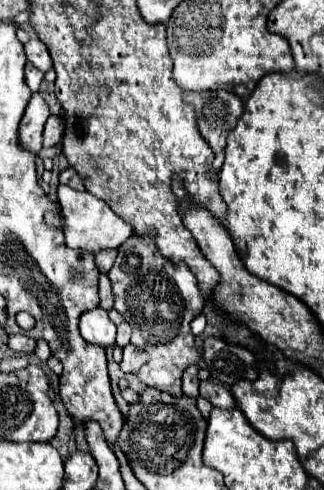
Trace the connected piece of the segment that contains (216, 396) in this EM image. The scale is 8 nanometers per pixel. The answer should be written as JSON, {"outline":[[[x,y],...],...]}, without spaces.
{"outline":[[[203,380],[201,382],[201,396],[207,398],[213,406],[227,408],[227,410],[231,408],[231,402],[235,402],[233,394],[227,388],[223,388],[221,384],[213,382],[213,380]]]}

